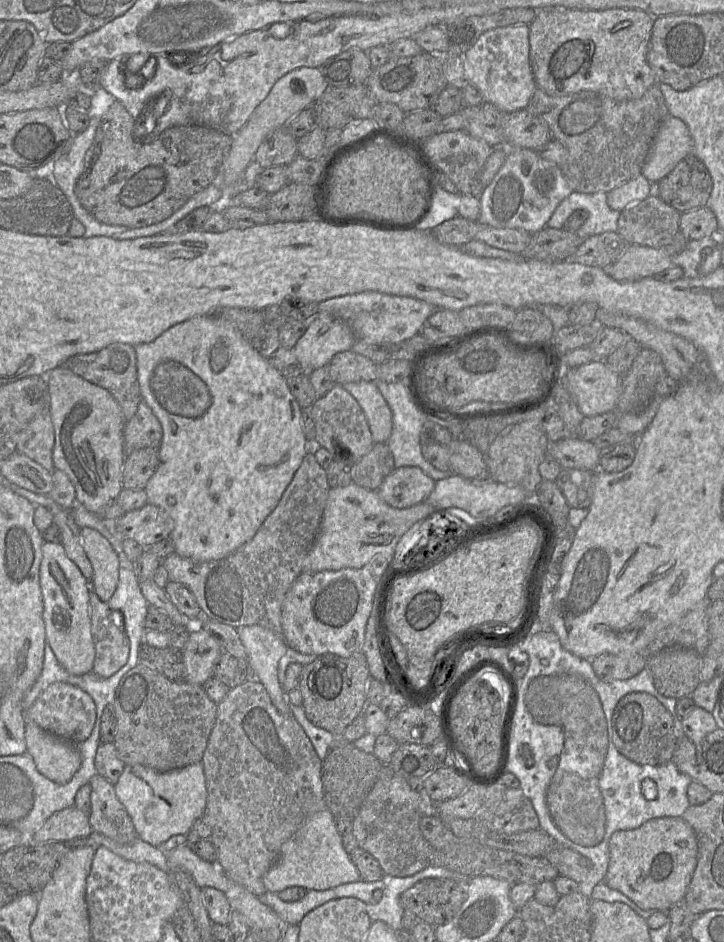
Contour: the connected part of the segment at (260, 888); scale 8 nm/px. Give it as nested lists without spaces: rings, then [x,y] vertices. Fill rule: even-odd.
[[[250,677],[243,684],[230,689],[226,697],[218,704],[216,722],[209,736],[201,763],[203,765],[207,789],[207,802],[204,817],[207,819],[211,828],[210,841],[216,850],[216,862],[229,880],[252,894],[260,896],[266,892],[263,878],[276,862],[281,846],[296,833],[309,816],[316,812],[328,809],[322,784],[323,761],[319,758],[309,737],[297,720],[292,715],[283,715],[280,713],[272,703],[263,684],[256,678]]]

